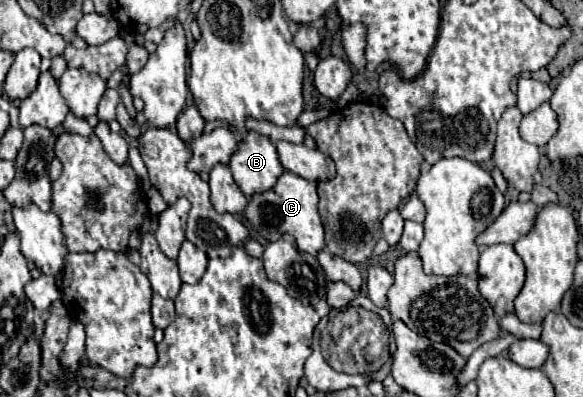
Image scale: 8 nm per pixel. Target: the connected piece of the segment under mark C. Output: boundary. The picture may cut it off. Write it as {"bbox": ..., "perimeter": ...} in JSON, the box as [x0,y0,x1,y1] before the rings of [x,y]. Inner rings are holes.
{"bbox":[243,172,325,256],"perimeter":[[[283,172],[277,178],[277,184],[273,188],[253,194],[249,198],[243,218],[245,218],[247,226],[255,234],[265,238],[267,242],[279,240],[281,234],[291,234],[295,238],[299,250],[315,256],[319,250],[325,248],[325,230],[323,230],[323,222],[317,212],[317,202],[319,202],[319,198],[317,198],[317,184],[315,182],[309,182],[293,172]]]}

